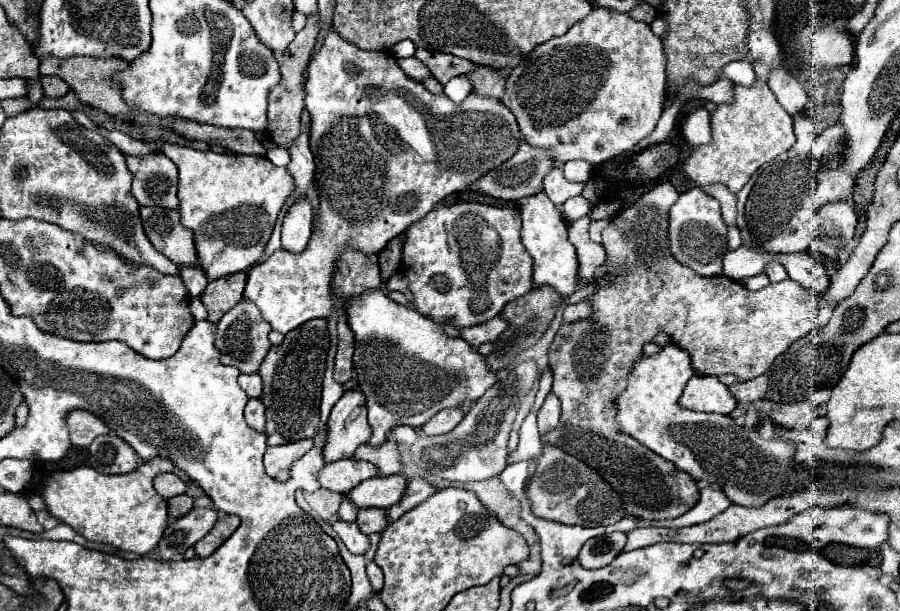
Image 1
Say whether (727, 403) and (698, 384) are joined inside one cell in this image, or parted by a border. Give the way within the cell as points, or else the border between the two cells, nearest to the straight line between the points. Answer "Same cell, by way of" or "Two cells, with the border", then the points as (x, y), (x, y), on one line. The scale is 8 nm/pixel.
Same cell, by way of (724, 405)

